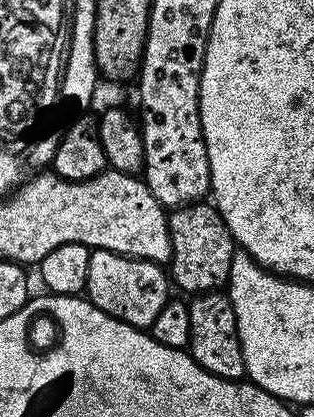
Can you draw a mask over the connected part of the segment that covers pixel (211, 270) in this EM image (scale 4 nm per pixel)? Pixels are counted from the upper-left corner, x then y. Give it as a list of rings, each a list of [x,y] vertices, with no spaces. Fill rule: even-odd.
[[[196,202],[176,208],[168,215],[167,225],[171,235],[169,276],[183,294],[198,294],[222,289],[229,278],[229,266],[237,245],[229,226],[221,218],[214,203]]]

